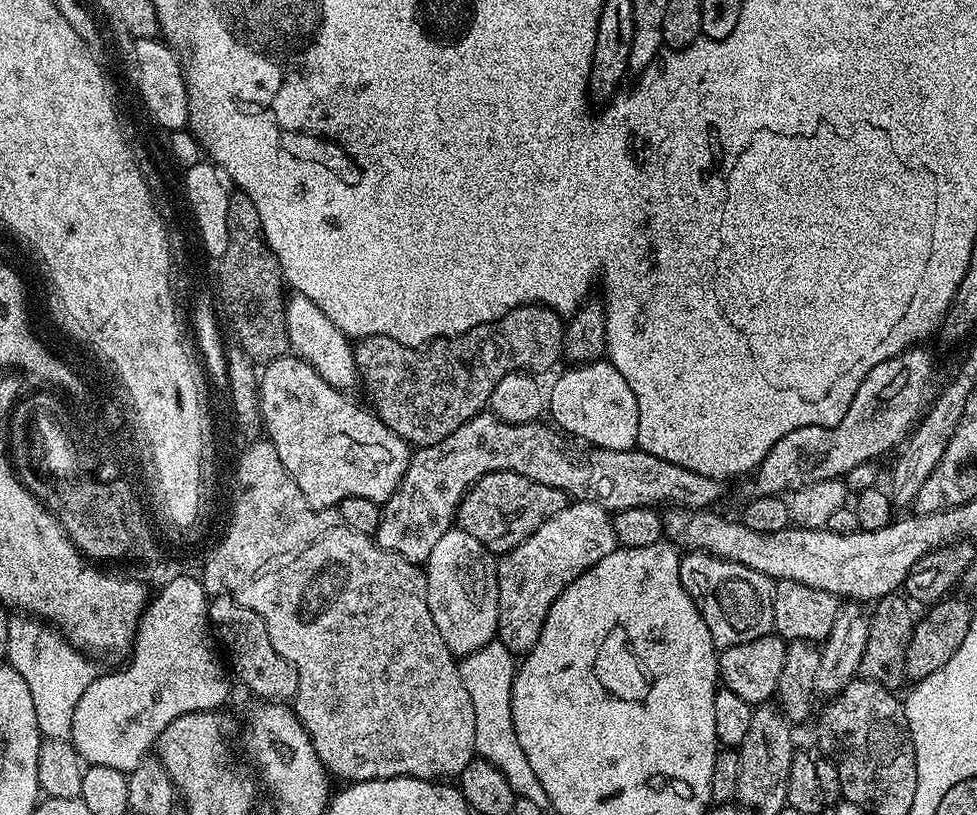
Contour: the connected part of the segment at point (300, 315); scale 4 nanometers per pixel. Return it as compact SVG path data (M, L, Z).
M299 294L287 297L284 309L286 310L286 330L288 331L289 349L319 374L323 380L330 382L330 386L341 390L357 387L358 369L356 367L356 353L354 344L349 337L310 298Z

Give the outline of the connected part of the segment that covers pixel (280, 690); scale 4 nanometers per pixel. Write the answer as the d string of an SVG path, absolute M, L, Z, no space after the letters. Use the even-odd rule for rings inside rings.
M216 598L208 605L208 619L219 643L228 651L231 671L252 692L257 692L260 698L268 702L288 702L293 699L298 690L298 674L278 650L270 642L270 634L266 630L266 622L254 614L246 606L236 603L231 598ZM232 659L232 664L231 660ZM233 668L233 669L232 669Z

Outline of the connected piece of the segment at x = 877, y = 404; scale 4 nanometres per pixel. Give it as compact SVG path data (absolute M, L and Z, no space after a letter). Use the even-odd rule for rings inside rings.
M913 346L906 352L900 352L894 358L890 358L886 362L878 362L878 366L874 366L874 370L870 370L870 374L866 374L866 378L862 382L862 386L858 386L858 394L854 394L854 402L850 402L850 410L846 410L846 414L842 418L842 422L838 422L832 428L826 426L802 426L798 430L790 430L790 434L786 434L786 438L782 438L770 450L770 454L766 454L766 458L762 463L754 469L754 477L756 476L755 491L761 496L778 496L781 494L791 493L801 486L810 486L814 482L822 482L823 480L835 480L837 478L847 477L850 470L854 470L854 466L858 466L867 460L875 461L876 456L884 456L888 451L891 453L893 450L899 449L901 445L907 441L911 431L916 427L918 421L924 416L926 409L930 404L930 396L928 394L932 390L932 356L924 349L924 346Z

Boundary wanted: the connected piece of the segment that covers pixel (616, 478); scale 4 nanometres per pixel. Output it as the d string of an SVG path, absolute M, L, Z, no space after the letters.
M485 410L470 418L470 422L458 426L458 430L450 434L450 438L442 438L442 442L425 448L416 448L411 453L402 482L394 490L392 497L382 505L382 519L374 538L386 550L402 554L402 558L423 565L430 558L430 552L437 545L438 538L454 528L456 511L464 495L483 476L491 472L517 472L534 482L542 482L542 486L562 490L573 501L602 506L610 514L631 508L660 506L660 503L668 504L664 506L708 510L716 506L724 496L725 481L698 474L694 470L686 470L686 466L678 466L649 452L641 452L639 447L626 450L589 447L585 456L579 456L564 445L565 437L555 427L549 427L547 428L544 422L511 424L498 418L495 412Z

